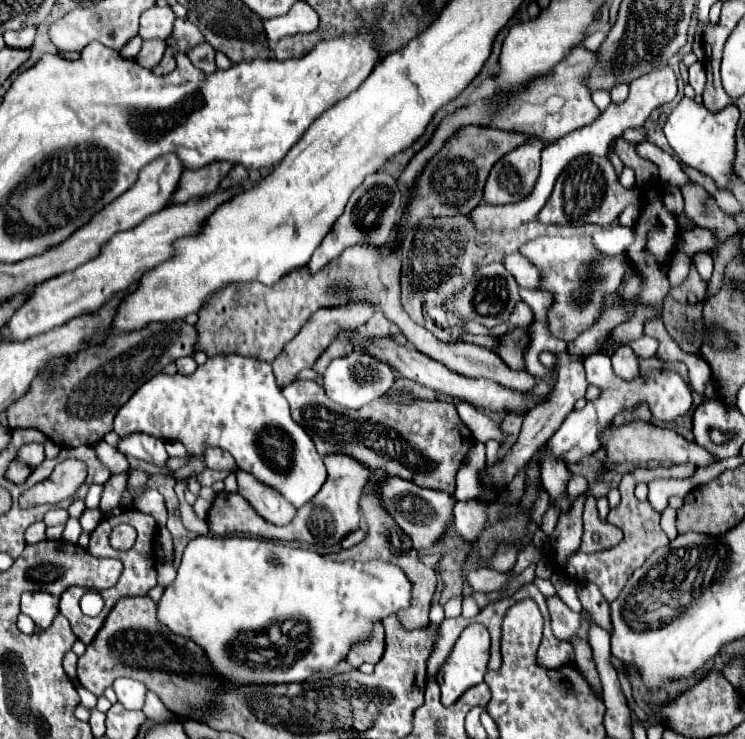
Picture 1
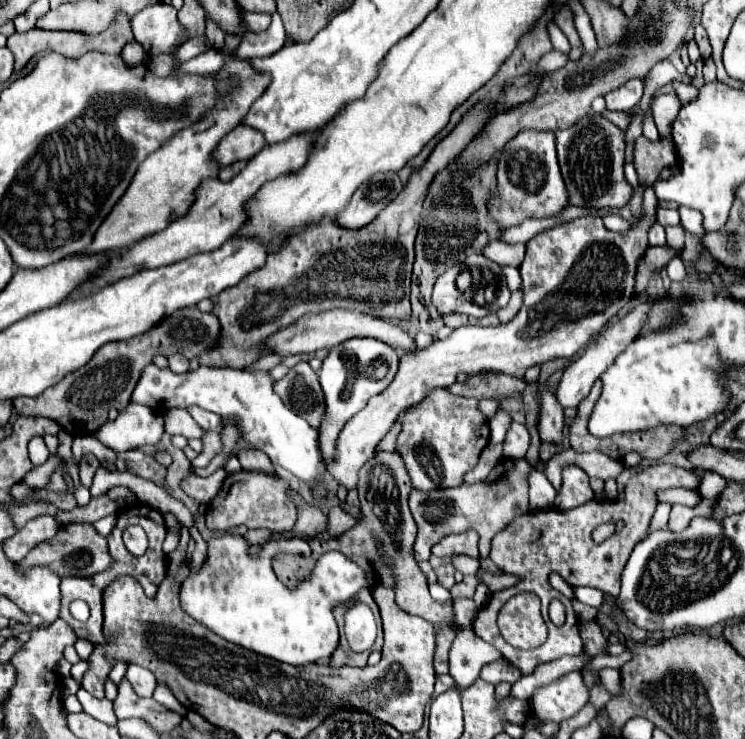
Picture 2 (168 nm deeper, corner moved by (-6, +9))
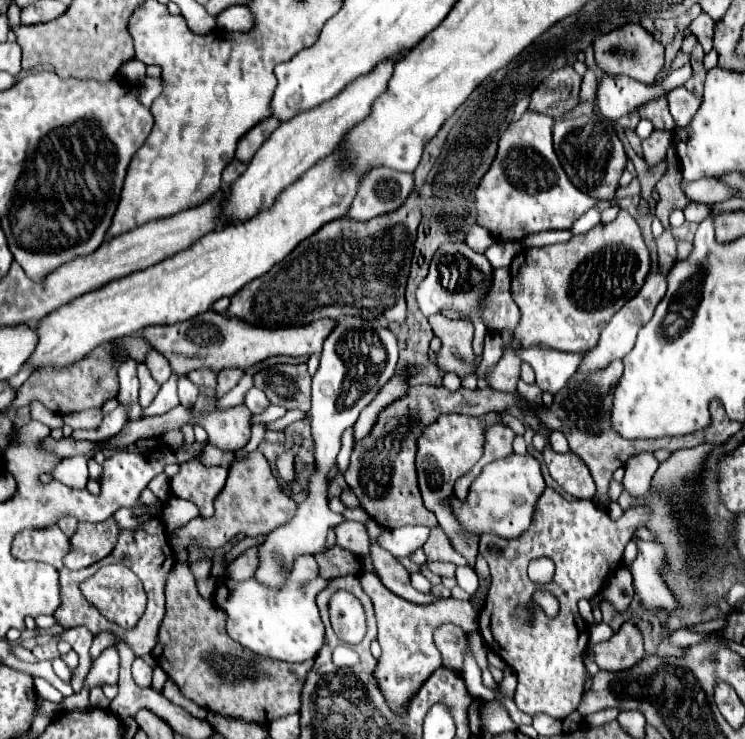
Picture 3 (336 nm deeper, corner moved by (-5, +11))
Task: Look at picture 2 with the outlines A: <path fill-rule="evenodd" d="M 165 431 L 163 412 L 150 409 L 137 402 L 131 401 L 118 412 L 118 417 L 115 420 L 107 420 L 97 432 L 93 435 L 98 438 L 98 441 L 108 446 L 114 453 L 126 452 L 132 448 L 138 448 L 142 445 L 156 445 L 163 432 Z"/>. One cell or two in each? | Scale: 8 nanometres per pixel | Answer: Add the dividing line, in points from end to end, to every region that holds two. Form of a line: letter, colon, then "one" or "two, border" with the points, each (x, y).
A: one

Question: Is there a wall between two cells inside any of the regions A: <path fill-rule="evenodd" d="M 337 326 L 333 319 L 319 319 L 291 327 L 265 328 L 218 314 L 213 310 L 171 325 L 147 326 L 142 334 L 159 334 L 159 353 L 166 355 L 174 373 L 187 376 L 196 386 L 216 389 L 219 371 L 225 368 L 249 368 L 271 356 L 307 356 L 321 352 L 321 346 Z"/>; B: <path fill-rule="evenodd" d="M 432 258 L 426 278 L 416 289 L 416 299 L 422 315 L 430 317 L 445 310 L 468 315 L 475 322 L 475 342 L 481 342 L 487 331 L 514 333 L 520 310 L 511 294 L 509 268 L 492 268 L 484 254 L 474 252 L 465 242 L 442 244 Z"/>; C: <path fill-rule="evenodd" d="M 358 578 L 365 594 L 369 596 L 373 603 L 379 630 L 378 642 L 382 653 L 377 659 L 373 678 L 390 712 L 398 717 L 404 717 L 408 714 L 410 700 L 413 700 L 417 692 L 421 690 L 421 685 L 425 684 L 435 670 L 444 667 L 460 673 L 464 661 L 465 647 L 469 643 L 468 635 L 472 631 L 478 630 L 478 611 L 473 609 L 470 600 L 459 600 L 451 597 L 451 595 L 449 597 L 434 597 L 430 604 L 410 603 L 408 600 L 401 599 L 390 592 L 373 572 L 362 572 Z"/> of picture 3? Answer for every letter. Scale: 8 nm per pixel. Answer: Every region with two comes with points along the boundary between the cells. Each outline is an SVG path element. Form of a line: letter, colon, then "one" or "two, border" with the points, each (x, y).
A: two, border (218, 371), (207, 367), (198, 367), (192, 369), (186, 375)
B: two, border (494, 269), (487, 305), (482, 312), (483, 323), (488, 330)
C: two, border (468, 634), (452, 622), (441, 623), (432, 632), (434, 646), (439, 653), (442, 666)

